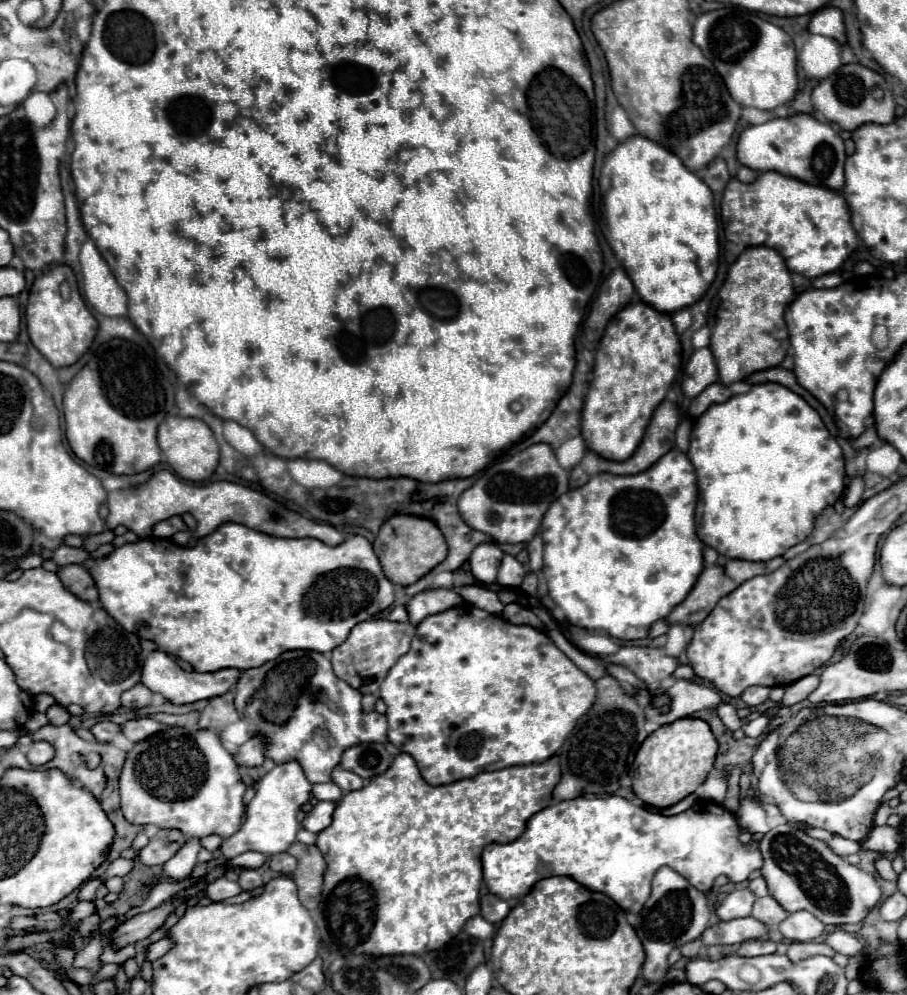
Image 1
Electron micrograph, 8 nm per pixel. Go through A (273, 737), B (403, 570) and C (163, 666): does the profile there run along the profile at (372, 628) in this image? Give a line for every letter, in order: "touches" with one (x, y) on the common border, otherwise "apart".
A: touches (342, 679)
B: apart
C: apart

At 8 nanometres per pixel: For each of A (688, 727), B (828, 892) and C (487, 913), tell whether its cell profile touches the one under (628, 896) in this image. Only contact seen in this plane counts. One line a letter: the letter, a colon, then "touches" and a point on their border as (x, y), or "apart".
A: touches (648, 807)
B: touches (760, 856)
C: touches (499, 897)

